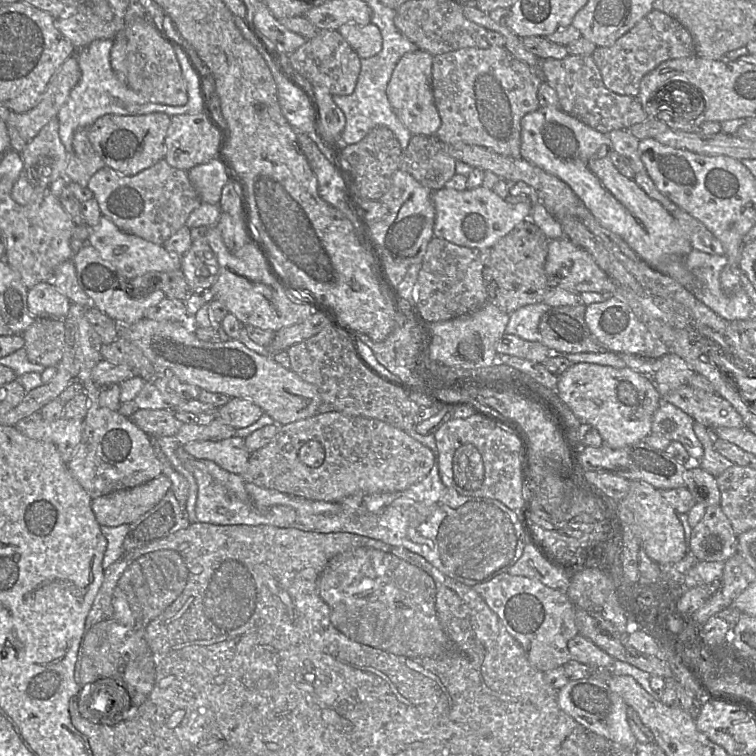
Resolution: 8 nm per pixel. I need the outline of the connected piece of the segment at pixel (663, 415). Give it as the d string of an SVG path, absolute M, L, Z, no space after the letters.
M662 401L654 413L651 433L680 442L693 463L703 457L703 447L693 430L694 420L672 403Z

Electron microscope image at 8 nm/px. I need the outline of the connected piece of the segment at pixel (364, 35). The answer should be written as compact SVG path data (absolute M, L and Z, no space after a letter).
M347 23L337 30L358 54L360 59L366 59L378 54L383 47L380 29L373 23L358 25Z

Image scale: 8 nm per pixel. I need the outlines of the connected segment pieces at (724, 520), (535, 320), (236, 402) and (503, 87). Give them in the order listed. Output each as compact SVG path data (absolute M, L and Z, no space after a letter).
M720 505L706 507L702 519L692 528L688 551L699 561L723 561L737 553L737 535L734 533L731 522L722 511Z
M545 303L523 306L510 314L505 333L514 334L527 341L541 341L539 322L551 307Z
M233 397L218 408L216 417L237 430L255 423L263 413L264 411L253 402Z
M490 46L487 49L468 47L447 52L444 54L435 55L433 58L432 91L434 96L434 103L441 118L441 126L437 130L435 135L429 137L435 137L438 141L448 144L456 144L458 142L463 142L466 144L483 146L500 155L514 159L520 159L522 158L520 152L521 120L526 114L536 111L540 108L537 93L538 88L543 81L544 79L542 79L533 70L532 67L530 67L523 61L520 61L515 58L505 47Z

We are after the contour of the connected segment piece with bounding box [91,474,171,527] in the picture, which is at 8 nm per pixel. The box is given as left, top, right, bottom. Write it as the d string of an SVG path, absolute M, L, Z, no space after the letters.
M161 474L142 485L94 498L91 507L100 526L131 524L158 504L170 488L171 481Z

